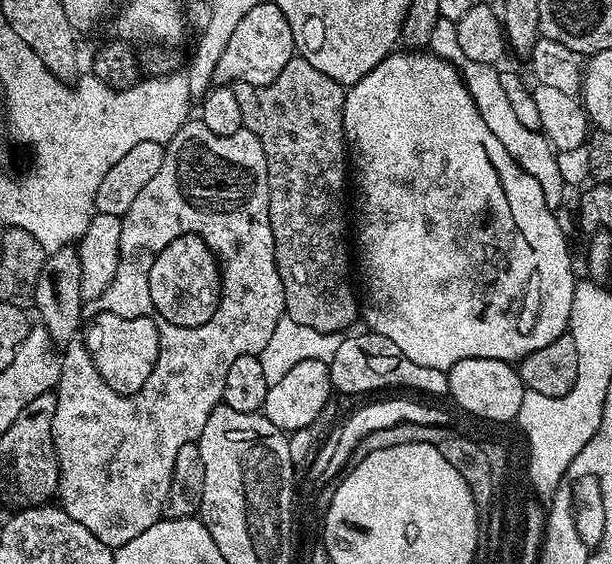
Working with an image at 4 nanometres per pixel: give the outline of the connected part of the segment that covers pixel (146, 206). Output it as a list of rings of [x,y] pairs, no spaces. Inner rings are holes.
[[[199,120],[185,122],[184,127],[165,145],[162,168],[158,168],[158,173],[146,183],[146,188],[142,188],[142,192],[138,192],[134,204],[130,204],[128,211],[120,218],[118,252],[120,253],[118,256],[118,272],[114,272],[114,280],[108,285],[106,292],[102,292],[102,296],[84,302],[84,310],[80,313],[80,321],[82,324],[96,324],[98,318],[109,314],[113,320],[120,324],[144,323],[145,327],[150,331],[151,337],[156,341],[154,362],[152,362],[148,374],[144,376],[144,380],[142,380],[142,384],[138,388],[134,388],[132,392],[122,392],[122,390],[114,388],[100,374],[100,366],[96,362],[96,356],[94,356],[94,350],[92,350],[90,344],[86,346],[88,352],[86,350],[82,352],[74,344],[69,345],[67,347],[68,355],[65,353],[60,363],[60,381],[54,390],[56,411],[52,421],[54,448],[56,449],[58,468],[60,469],[59,505],[71,518],[78,520],[78,524],[83,524],[89,532],[94,532],[94,536],[98,536],[98,540],[102,540],[102,544],[113,548],[134,540],[134,536],[142,536],[142,532],[146,532],[146,528],[150,528],[154,523],[161,521],[166,496],[170,492],[170,476],[174,476],[174,460],[178,456],[182,444],[190,444],[199,439],[202,428],[206,428],[206,420],[210,420],[210,412],[214,412],[214,408],[223,403],[226,372],[230,372],[230,364],[234,364],[234,360],[238,360],[238,356],[246,356],[247,354],[258,356],[261,354],[266,348],[266,344],[270,344],[270,336],[274,336],[274,328],[278,328],[278,320],[285,317],[282,276],[278,272],[278,264],[274,256],[274,232],[270,224],[268,169],[266,168],[264,146],[260,143],[260,135],[242,129],[234,132],[234,136],[214,136],[214,132],[210,132],[210,128],[206,128],[203,122]],[[183,234],[197,234],[211,248],[216,256],[216,261],[220,263],[220,273],[222,275],[220,280],[220,305],[217,306],[214,316],[210,316],[210,320],[206,320],[206,324],[201,326],[170,324],[170,320],[165,320],[162,317],[162,312],[158,312],[158,308],[154,308],[154,300],[150,300],[150,267],[154,264],[158,252],[162,252],[162,248],[166,248],[166,244],[170,244],[170,240],[174,240]]]

